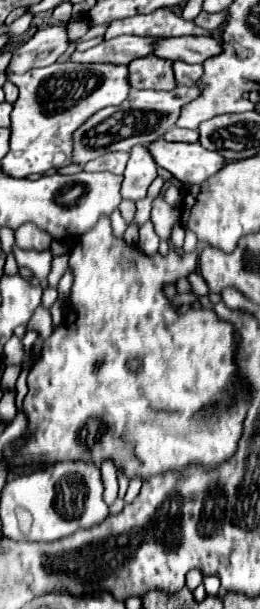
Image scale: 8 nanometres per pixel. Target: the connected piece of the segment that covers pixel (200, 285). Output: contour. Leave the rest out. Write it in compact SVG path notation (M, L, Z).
M193 272L191 277L187 277L187 281L191 283L191 289L193 289L197 295L201 295L201 297L207 297L209 289L207 289L207 283L203 281L203 277L201 277L199 273Z

